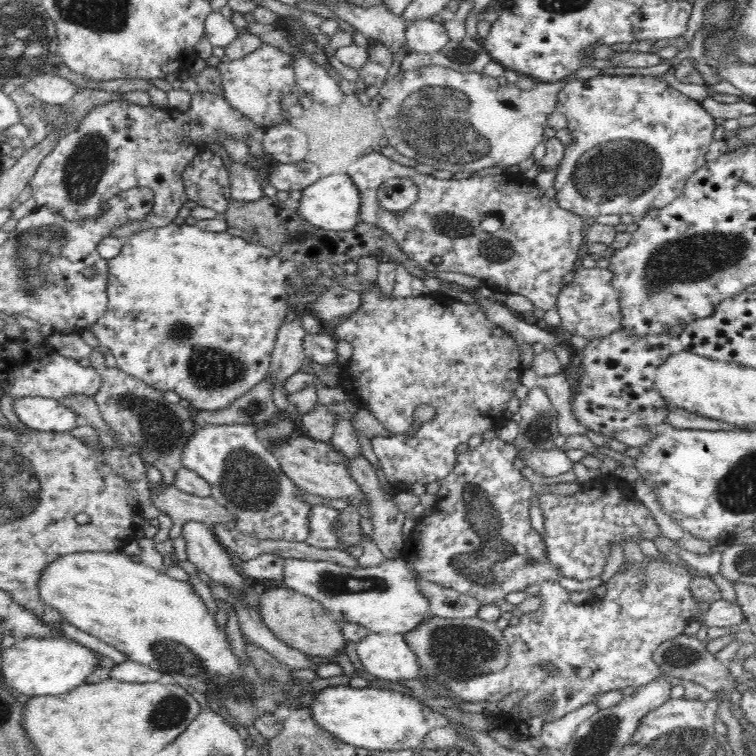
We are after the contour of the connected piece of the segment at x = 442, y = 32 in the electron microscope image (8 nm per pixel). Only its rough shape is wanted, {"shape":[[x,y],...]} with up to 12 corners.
{"shape":[[431,19],[406,27],[410,52],[432,54],[450,41]]}

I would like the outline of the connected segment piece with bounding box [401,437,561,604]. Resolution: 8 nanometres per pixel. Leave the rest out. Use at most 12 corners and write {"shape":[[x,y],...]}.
{"shape":[[514,444],[457,455],[402,557],[483,604],[560,578]]}

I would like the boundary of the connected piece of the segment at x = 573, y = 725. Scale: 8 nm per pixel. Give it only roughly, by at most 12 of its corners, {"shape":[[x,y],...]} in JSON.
{"shape":[[590,702],[541,730],[546,748],[564,750],[578,725],[599,710]]}

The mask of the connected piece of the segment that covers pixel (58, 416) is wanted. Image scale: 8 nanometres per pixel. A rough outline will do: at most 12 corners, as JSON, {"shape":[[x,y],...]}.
{"shape":[[24,396],[12,405],[37,431],[68,433],[83,423],[52,398]]}

